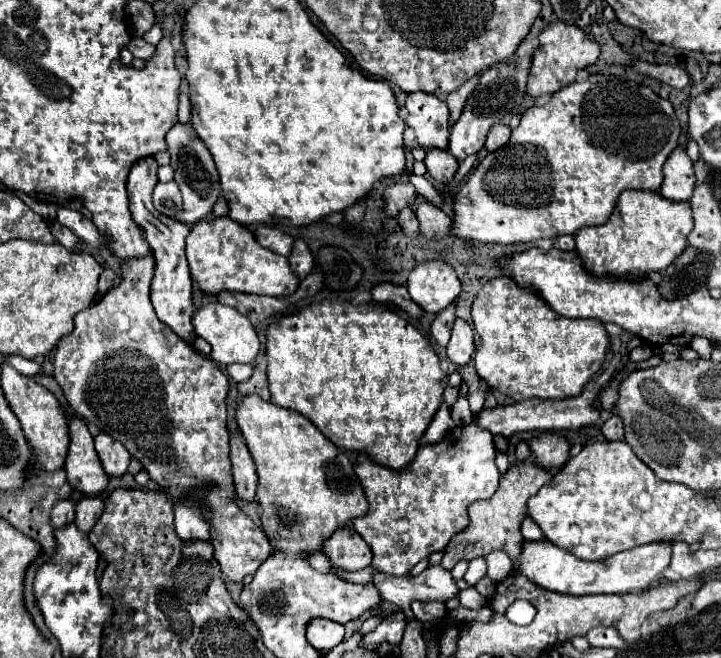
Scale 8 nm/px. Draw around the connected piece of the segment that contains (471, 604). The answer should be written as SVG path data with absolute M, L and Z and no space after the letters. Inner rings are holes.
M469 587L465 591L461 591L459 595L459 603L467 609L481 609L483 607L483 595L477 593L475 587Z

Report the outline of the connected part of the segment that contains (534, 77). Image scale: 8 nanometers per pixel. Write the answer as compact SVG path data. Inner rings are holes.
M551 21L539 35L539 47L533 55L527 79L527 93L531 97L541 97L559 91L561 87L573 83L577 71L593 65L597 57L599 57L599 45L593 39L589 39L579 27L567 25L563 21Z

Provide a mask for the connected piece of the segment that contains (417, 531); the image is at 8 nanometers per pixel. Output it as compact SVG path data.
M477 423L465 427L455 427L443 441L433 445L421 445L415 459L405 469L389 469L369 461L363 453L357 457L355 475L361 481L369 509L365 517L355 517L351 523L355 531L371 545L373 565L387 575L407 575L421 559L429 557L435 551L443 551L449 541L461 533L467 523L467 507L477 499L489 499L497 491L499 469L495 465L495 445L493 435L487 429L481 429Z

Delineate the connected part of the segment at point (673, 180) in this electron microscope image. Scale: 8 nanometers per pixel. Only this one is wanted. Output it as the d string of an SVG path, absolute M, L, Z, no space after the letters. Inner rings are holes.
M681 145L671 153L663 171L665 171L665 181L661 185L661 195L675 203L689 201L695 189L695 171L691 159L687 157Z

